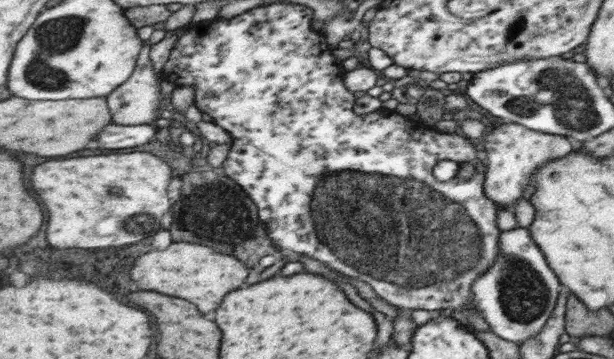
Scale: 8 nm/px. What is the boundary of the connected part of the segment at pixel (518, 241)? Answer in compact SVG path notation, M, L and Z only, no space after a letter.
M516 227L499 234L499 256L471 285L473 306L500 339L523 343L542 330L557 303L562 284L547 266L529 229Z

